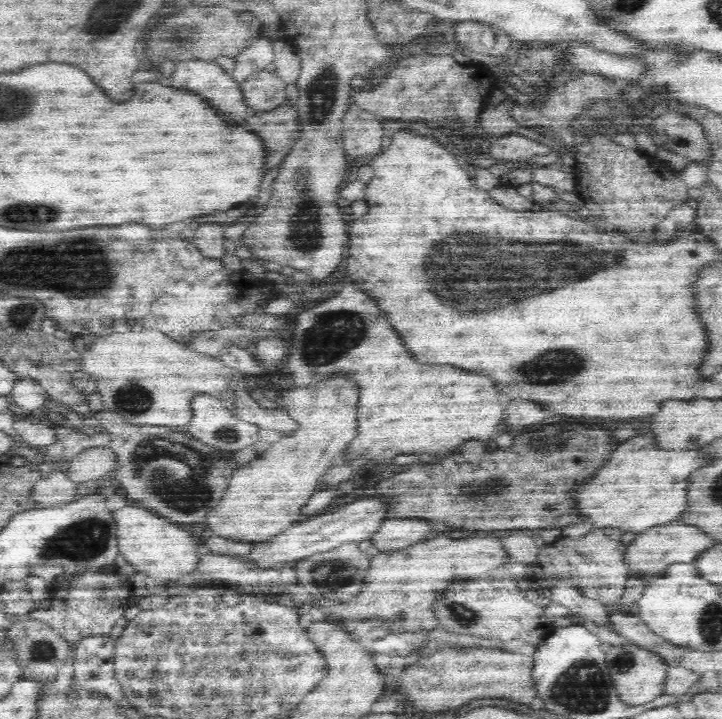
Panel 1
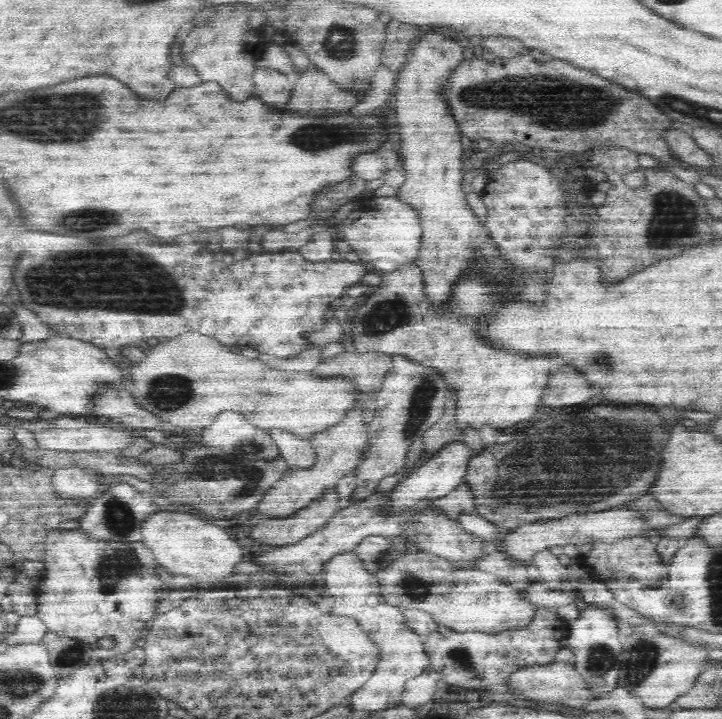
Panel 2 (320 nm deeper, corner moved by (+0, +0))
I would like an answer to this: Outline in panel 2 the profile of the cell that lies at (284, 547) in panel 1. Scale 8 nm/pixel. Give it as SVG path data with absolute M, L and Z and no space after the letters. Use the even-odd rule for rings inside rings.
M464 443L447 444L441 451L420 467L415 467L406 478L402 478L394 488L384 495L384 500L378 504L376 513L380 517L393 517L410 511L422 500L432 500L446 496L462 483L465 472L465 463L472 456L470 449Z

